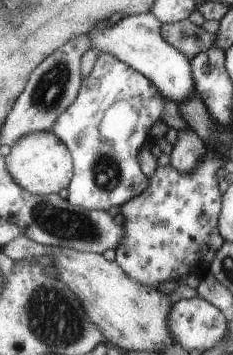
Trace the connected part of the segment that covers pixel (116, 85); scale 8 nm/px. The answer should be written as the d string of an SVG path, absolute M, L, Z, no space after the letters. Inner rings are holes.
M109 53L98 54L77 99L59 115L52 131L73 155L74 176L66 198L71 205L107 212L147 189L150 180L143 173L139 153L151 127L163 116L163 97L154 82L138 70Z

